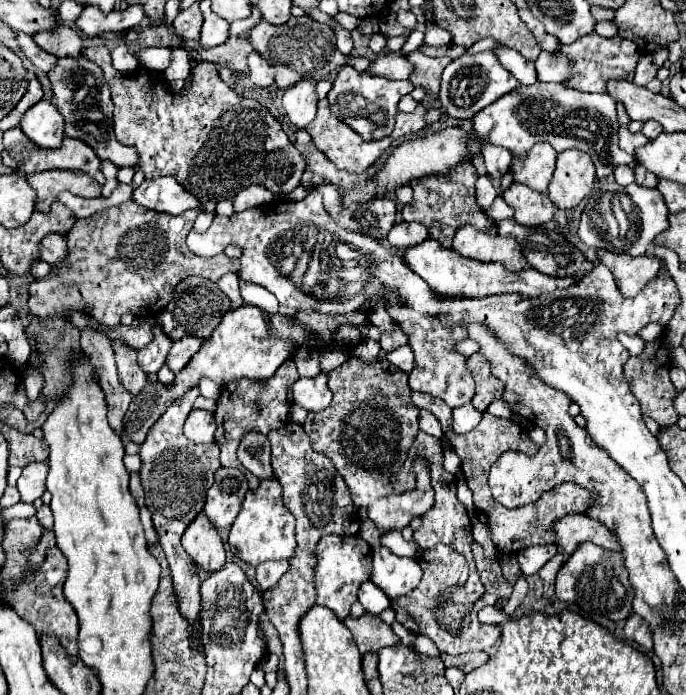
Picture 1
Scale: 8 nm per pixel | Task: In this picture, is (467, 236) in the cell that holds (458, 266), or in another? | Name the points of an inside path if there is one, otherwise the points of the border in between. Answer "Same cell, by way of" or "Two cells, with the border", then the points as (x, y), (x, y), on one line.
Two cells, with the border (452, 247), (455, 252), (458, 252), (465, 258), (472, 258), (473, 260), (479, 260), (479, 262), (499, 263), (508, 271), (514, 272)

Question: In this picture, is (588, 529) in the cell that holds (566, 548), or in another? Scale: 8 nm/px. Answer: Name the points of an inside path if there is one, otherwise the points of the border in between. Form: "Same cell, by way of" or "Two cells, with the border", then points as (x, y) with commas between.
Same cell, by way of (574, 536)

